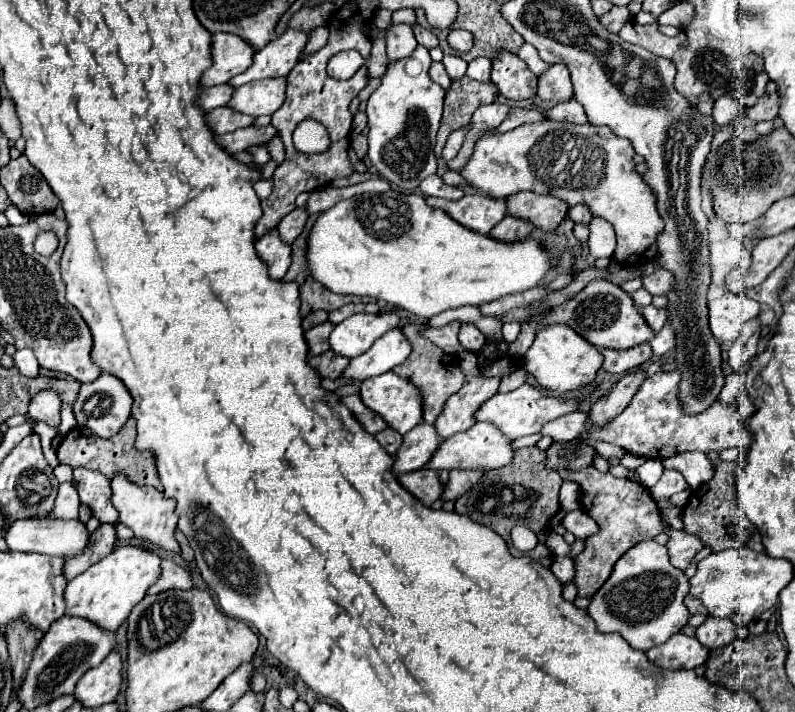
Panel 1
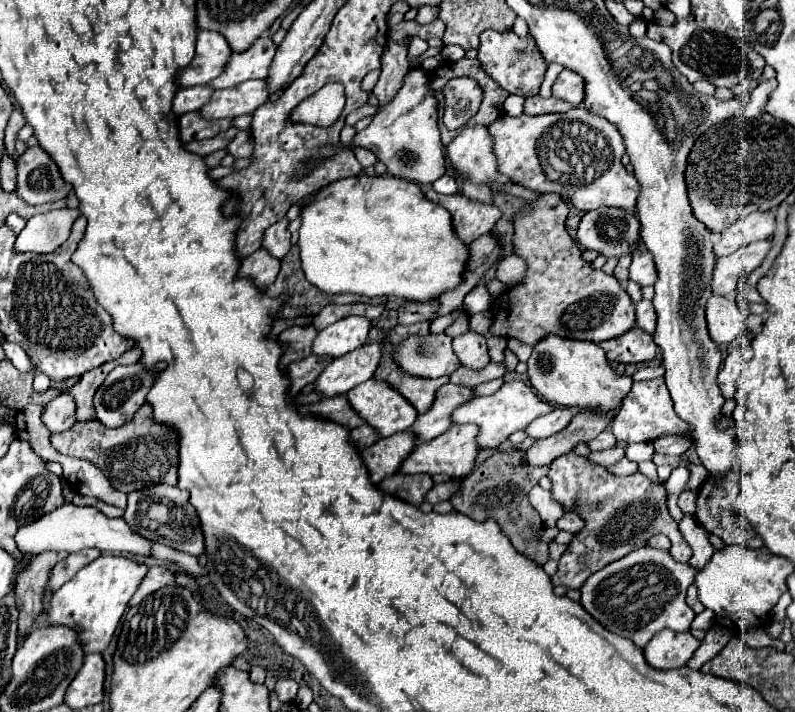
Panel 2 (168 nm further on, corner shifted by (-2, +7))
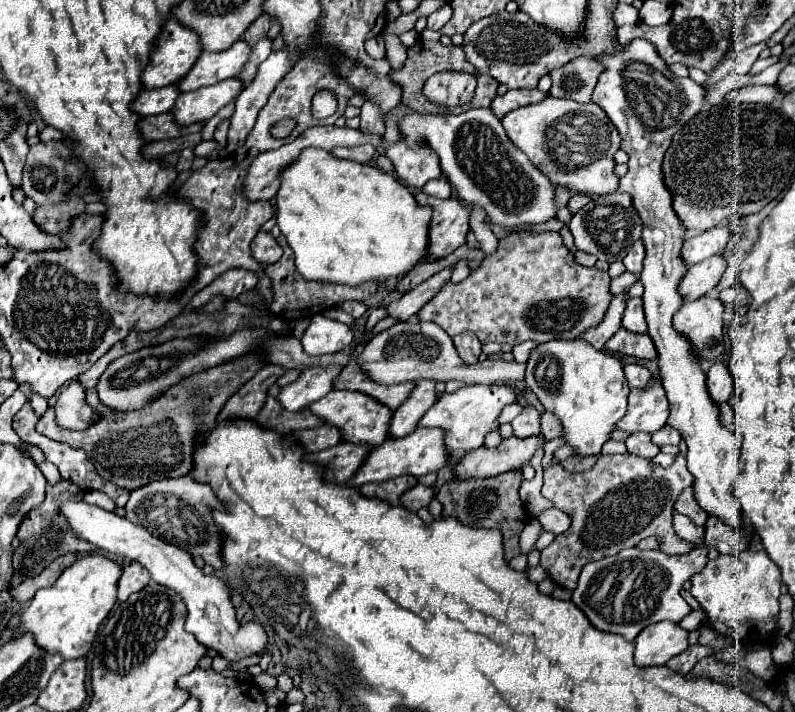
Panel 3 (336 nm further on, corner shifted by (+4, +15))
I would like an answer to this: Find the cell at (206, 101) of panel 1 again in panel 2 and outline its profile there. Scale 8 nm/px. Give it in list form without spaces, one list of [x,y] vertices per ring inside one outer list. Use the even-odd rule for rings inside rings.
[[[208,85],[178,89],[176,97],[172,99],[172,113],[184,115],[184,113],[190,113],[190,111],[198,111],[204,103],[208,103],[210,97],[212,97],[212,89]]]

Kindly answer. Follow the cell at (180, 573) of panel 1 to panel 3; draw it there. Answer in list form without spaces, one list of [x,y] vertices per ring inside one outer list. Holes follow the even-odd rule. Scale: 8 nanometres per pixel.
[[[132,561],[122,569],[122,577],[118,581],[118,601],[126,601],[132,593],[142,589],[150,581],[150,571],[144,569],[144,565]]]

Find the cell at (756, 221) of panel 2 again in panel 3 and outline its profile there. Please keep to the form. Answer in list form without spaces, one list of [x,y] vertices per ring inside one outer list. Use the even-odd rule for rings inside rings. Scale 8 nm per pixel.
[[[730,223],[718,225],[718,227],[708,229],[708,231],[702,231],[700,235],[684,241],[682,257],[686,259],[688,265],[696,265],[696,263],[700,263],[700,261],[704,261],[712,255],[724,253],[726,243],[730,241],[730,235],[732,235]]]

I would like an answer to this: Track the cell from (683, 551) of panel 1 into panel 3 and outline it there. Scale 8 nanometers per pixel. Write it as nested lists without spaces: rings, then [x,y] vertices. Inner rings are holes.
[[[632,454],[602,455],[596,465],[584,473],[566,471],[556,459],[544,469],[542,495],[570,515],[572,525],[542,549],[540,565],[560,587],[574,589],[582,567],[608,555],[616,555],[626,547],[636,547],[644,537],[660,537],[660,551],[668,555],[684,555],[694,545],[684,541],[672,529],[672,509],[678,493],[692,485],[686,463],[672,463],[662,471],[664,477],[652,475],[650,461]]]

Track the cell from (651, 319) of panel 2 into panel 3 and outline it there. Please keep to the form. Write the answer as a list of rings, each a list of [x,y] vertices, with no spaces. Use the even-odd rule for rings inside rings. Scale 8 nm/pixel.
[[[628,297],[626,299],[626,309],[622,317],[622,327],[634,333],[646,333],[646,321],[644,321],[644,309],[642,309],[642,299],[640,297]]]

